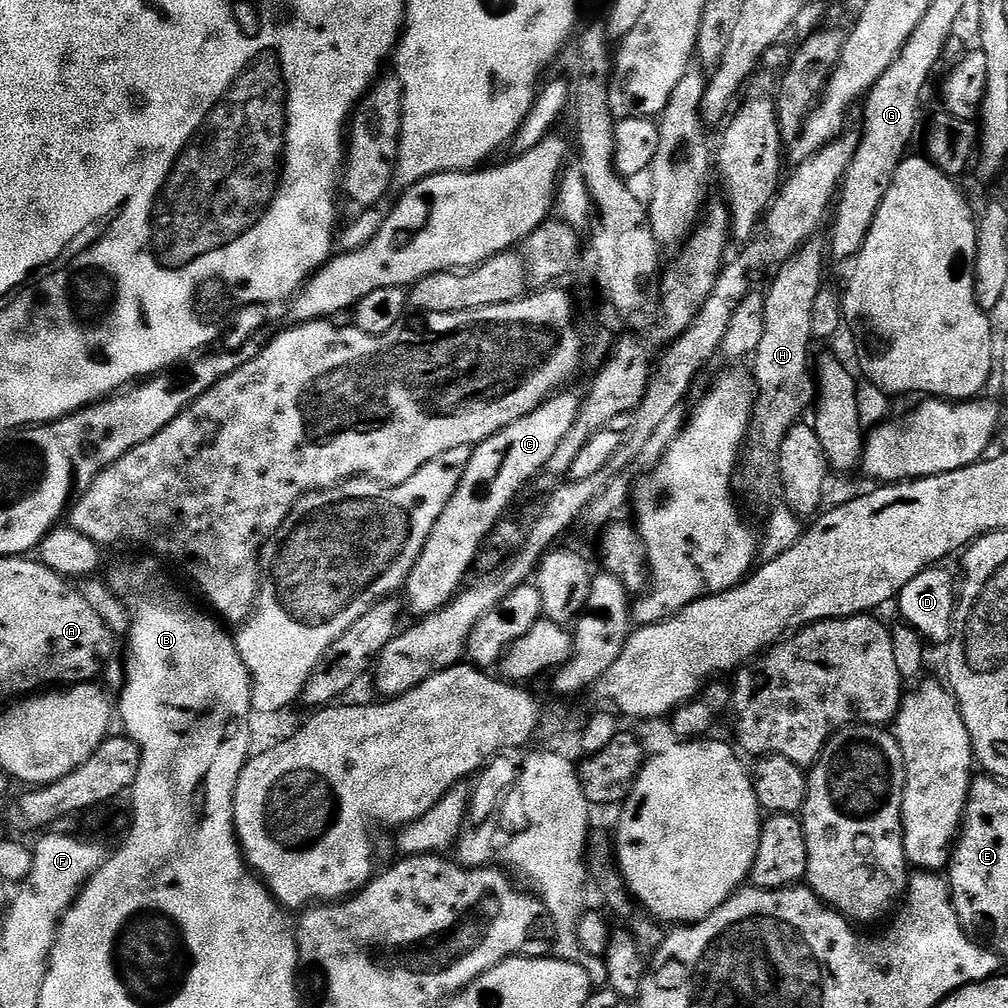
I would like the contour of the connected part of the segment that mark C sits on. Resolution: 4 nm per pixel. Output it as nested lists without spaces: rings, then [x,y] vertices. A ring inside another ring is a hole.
[[[564,390],[552,397],[551,400],[539,404],[530,414],[518,418],[510,426],[506,426],[498,434],[486,438],[481,444],[472,448],[472,457],[450,498],[446,502],[446,510],[434,522],[434,530],[430,530],[430,538],[426,538],[426,546],[422,554],[416,560],[416,564],[410,570],[408,579],[404,582],[402,589],[403,595],[408,595],[406,608],[413,612],[413,617],[423,618],[443,608],[445,604],[452,601],[453,596],[461,591],[465,583],[464,575],[471,570],[472,564],[477,563],[478,557],[485,547],[486,541],[492,535],[492,529],[505,519],[508,507],[512,504],[512,499],[527,486],[528,483],[535,481],[543,473],[546,462],[550,462],[554,450],[558,450],[558,445],[562,438],[566,438],[570,426],[574,426],[574,418],[580,409],[581,397],[574,393]]]

